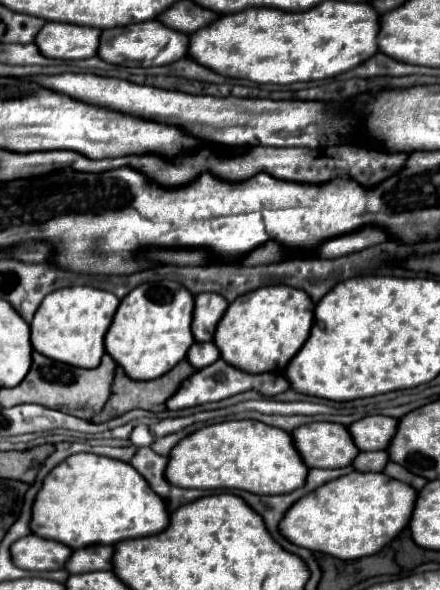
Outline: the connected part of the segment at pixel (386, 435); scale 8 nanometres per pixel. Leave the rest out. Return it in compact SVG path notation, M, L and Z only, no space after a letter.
M371 415L349 425L349 433L361 451L385 451L397 433L399 421L385 415Z

